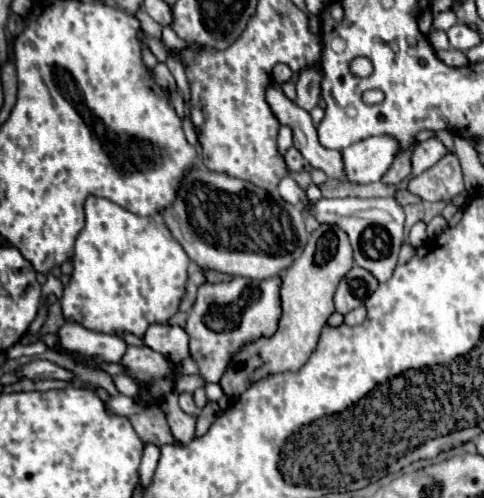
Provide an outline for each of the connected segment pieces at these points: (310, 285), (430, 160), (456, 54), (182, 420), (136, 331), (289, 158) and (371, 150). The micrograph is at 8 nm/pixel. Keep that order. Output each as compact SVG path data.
M320 225L308 239L300 259L292 263L282 275L282 317L278 323L278 331L272 337L262 337L250 345L246 345L228 365L220 385L226 395L240 395L258 379L270 373L282 371L298 371L314 351L320 331L326 325L328 317L334 313L334 291L340 279L352 269L352 247L348 243L348 235L340 231L340 227Z
M430 137L422 143L418 143L414 157L412 157L412 175L420 175L422 171L430 169L434 163L438 163L446 155L446 147L440 139Z
M448 49L448 51L436 51L436 53L438 53L438 57L440 57L446 65L450 65L450 67L464 67L464 65L468 65L468 57L466 57L466 53L462 53L462 51Z
M170 391L164 397L164 413L174 439L178 443L190 443L194 439L196 419L178 407L178 391Z
M92 195L86 199L84 211L86 211L86 225L76 237L72 255L74 271L60 299L62 315L66 321L80 323L90 331L110 335L132 333L136 337L144 337L148 325L166 323L178 311L178 305L186 291L190 259L158 217L140 217L104 197Z
M290 147L290 149L286 151L284 159L286 159L290 171L302 171L302 167L304 167L304 159L302 159L302 155L300 155L300 151L298 151L296 147Z
M376 135L362 139L342 151L346 177L350 183L380 181L390 169L400 145L392 135Z

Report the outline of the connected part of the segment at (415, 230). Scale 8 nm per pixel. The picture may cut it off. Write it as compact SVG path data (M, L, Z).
M422 221L416 223L409 233L410 244L414 248L420 247L428 240L426 224Z

